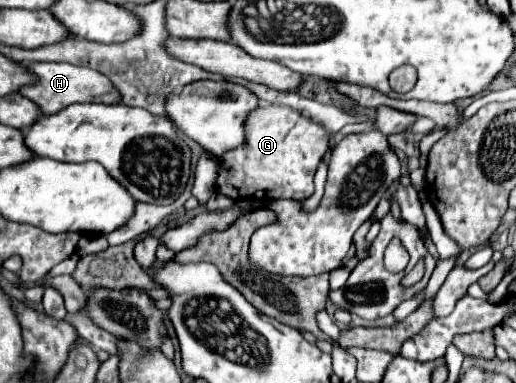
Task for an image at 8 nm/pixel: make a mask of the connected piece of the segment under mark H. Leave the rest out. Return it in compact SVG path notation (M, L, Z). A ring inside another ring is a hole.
M33 63L29 69L39 77L39 81L31 87L23 87L19 93L37 103L43 115L55 115L73 103L121 103L121 93L115 89L115 85L103 73L91 71L91 67L71 63Z

